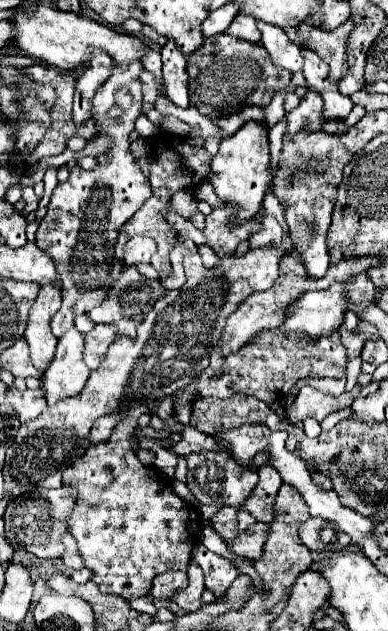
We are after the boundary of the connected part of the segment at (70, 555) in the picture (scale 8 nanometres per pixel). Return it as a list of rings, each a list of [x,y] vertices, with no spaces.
[[[69,533],[63,535],[63,545],[65,545],[65,555],[61,557],[63,563],[65,563],[67,567],[71,567],[71,569],[81,569],[81,567],[83,567],[83,561],[81,561],[81,555],[79,555],[79,551],[77,551],[75,539],[73,539]]]

